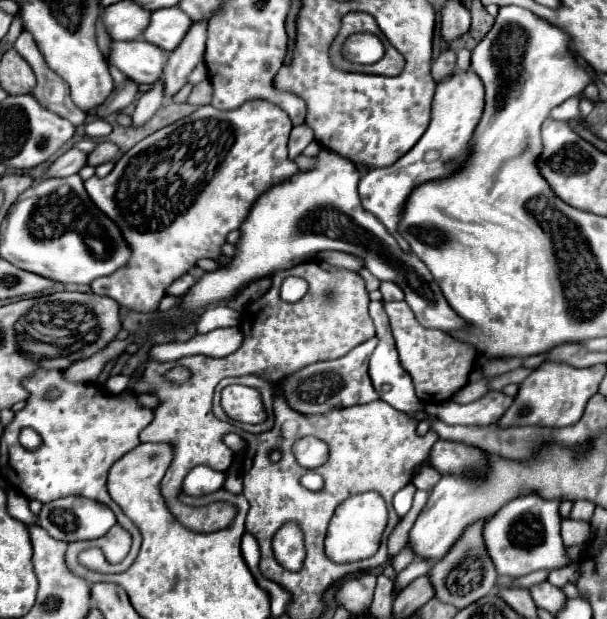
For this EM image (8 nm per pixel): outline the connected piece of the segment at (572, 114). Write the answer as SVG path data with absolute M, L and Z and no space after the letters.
M570 97L566 103L554 107L550 111L550 117L552 119L558 119L558 121L570 121L570 119L580 119L580 111L578 111L578 99Z

